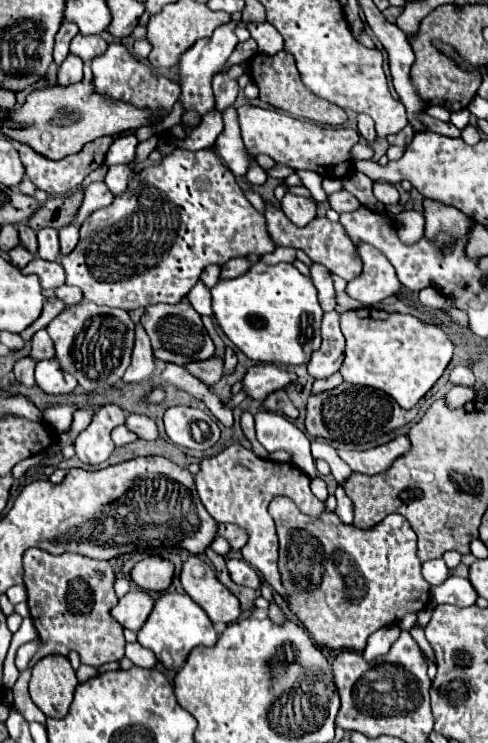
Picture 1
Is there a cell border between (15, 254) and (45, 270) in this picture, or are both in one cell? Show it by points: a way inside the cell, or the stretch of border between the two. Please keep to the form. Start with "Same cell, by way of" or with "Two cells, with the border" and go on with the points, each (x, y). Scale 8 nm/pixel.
Two cells, with the border (22, 270), (24, 267), (26, 267), (26, 265), (30, 264), (30, 261), (34, 260), (35, 256)

